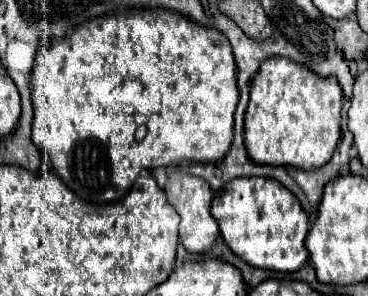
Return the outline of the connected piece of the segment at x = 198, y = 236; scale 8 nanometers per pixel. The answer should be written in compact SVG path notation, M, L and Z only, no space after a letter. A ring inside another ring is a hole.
M171 172L165 184L165 194L169 204L177 210L177 214L181 216L181 224L179 224L179 234L181 234L181 242L187 248L187 252L207 252L217 236L219 236L219 226L217 220L213 220L211 216L211 200L213 200L213 192L209 188L209 184L203 178L191 176L187 172Z

